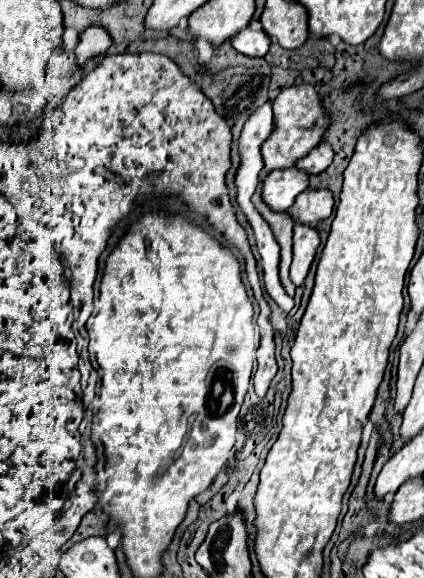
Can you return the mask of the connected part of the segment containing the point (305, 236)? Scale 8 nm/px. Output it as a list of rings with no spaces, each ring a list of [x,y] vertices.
[[[304,224],[294,226],[294,260],[290,266],[290,278],[296,288],[304,284],[304,278],[310,270],[318,244],[320,236],[314,226],[304,226]]]

